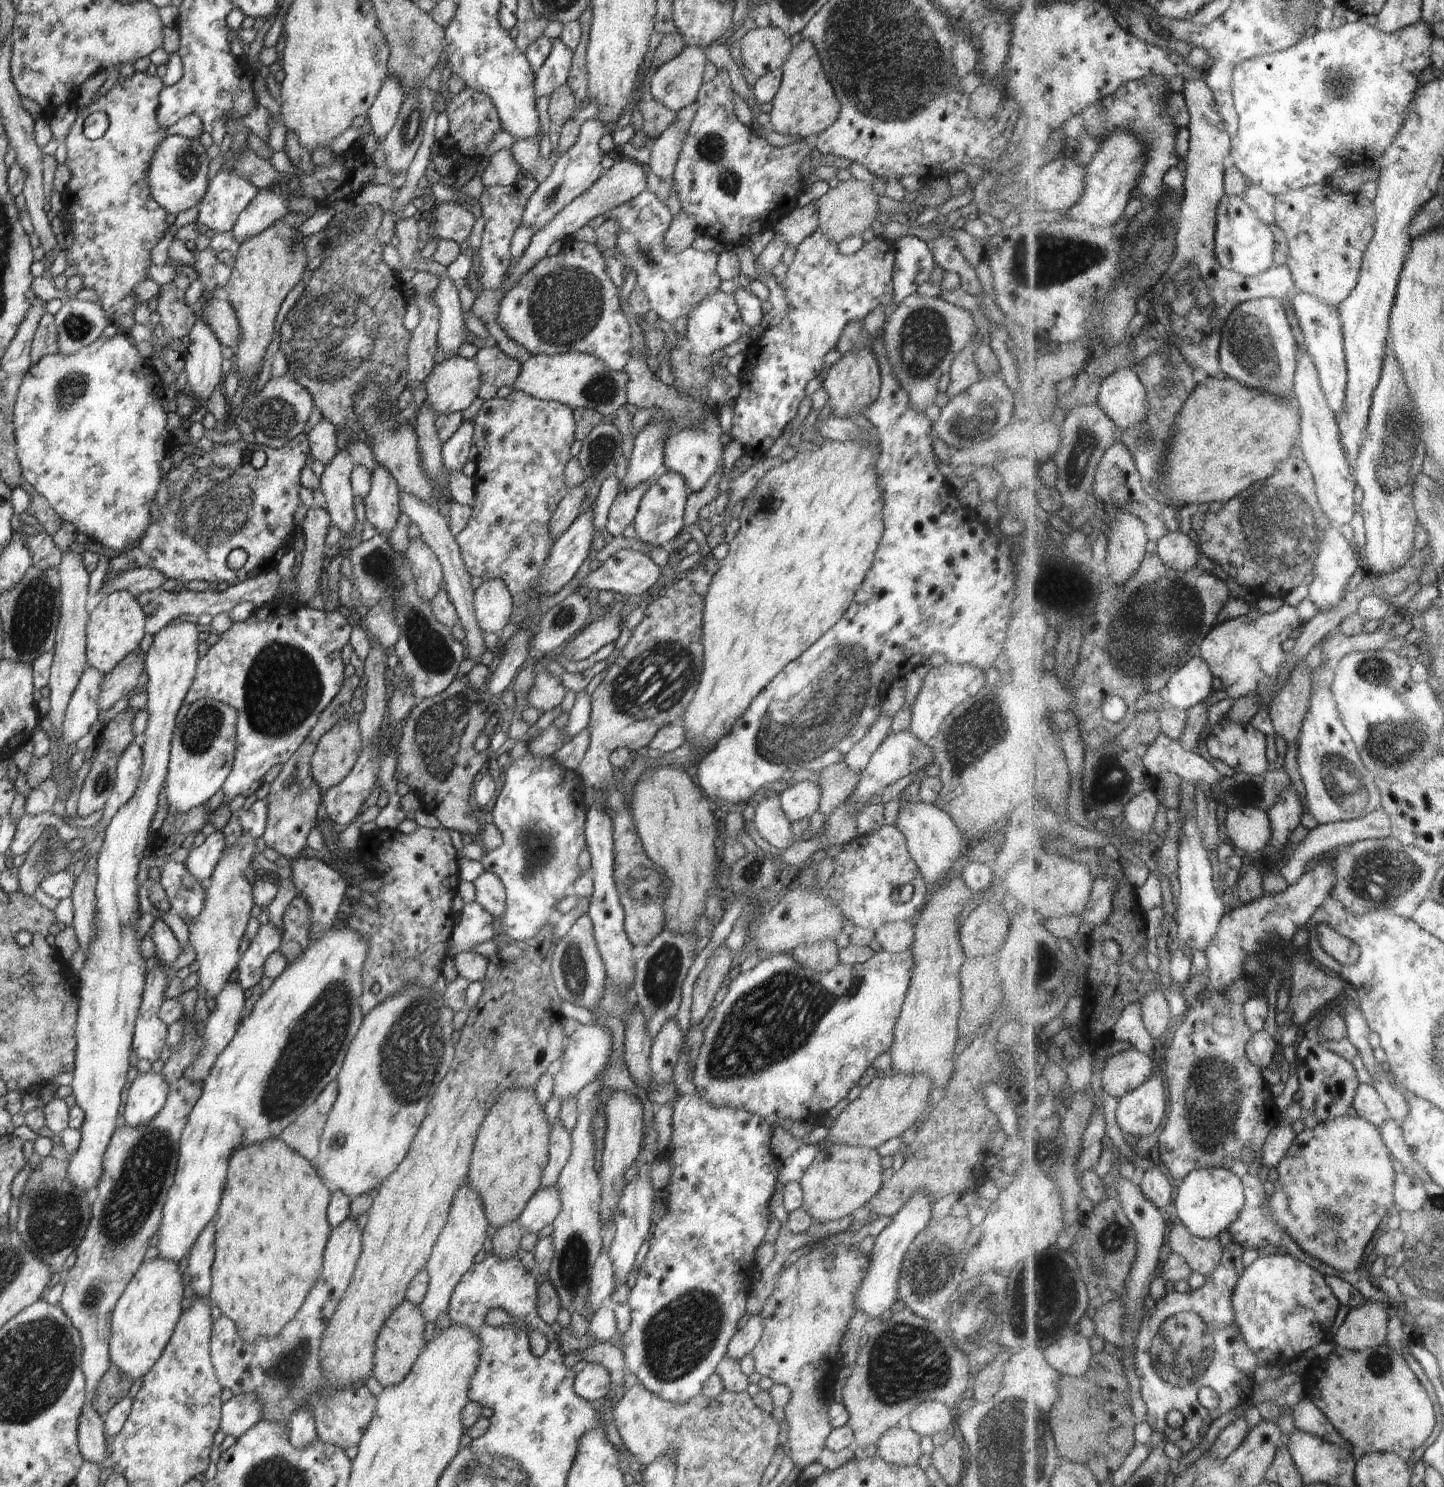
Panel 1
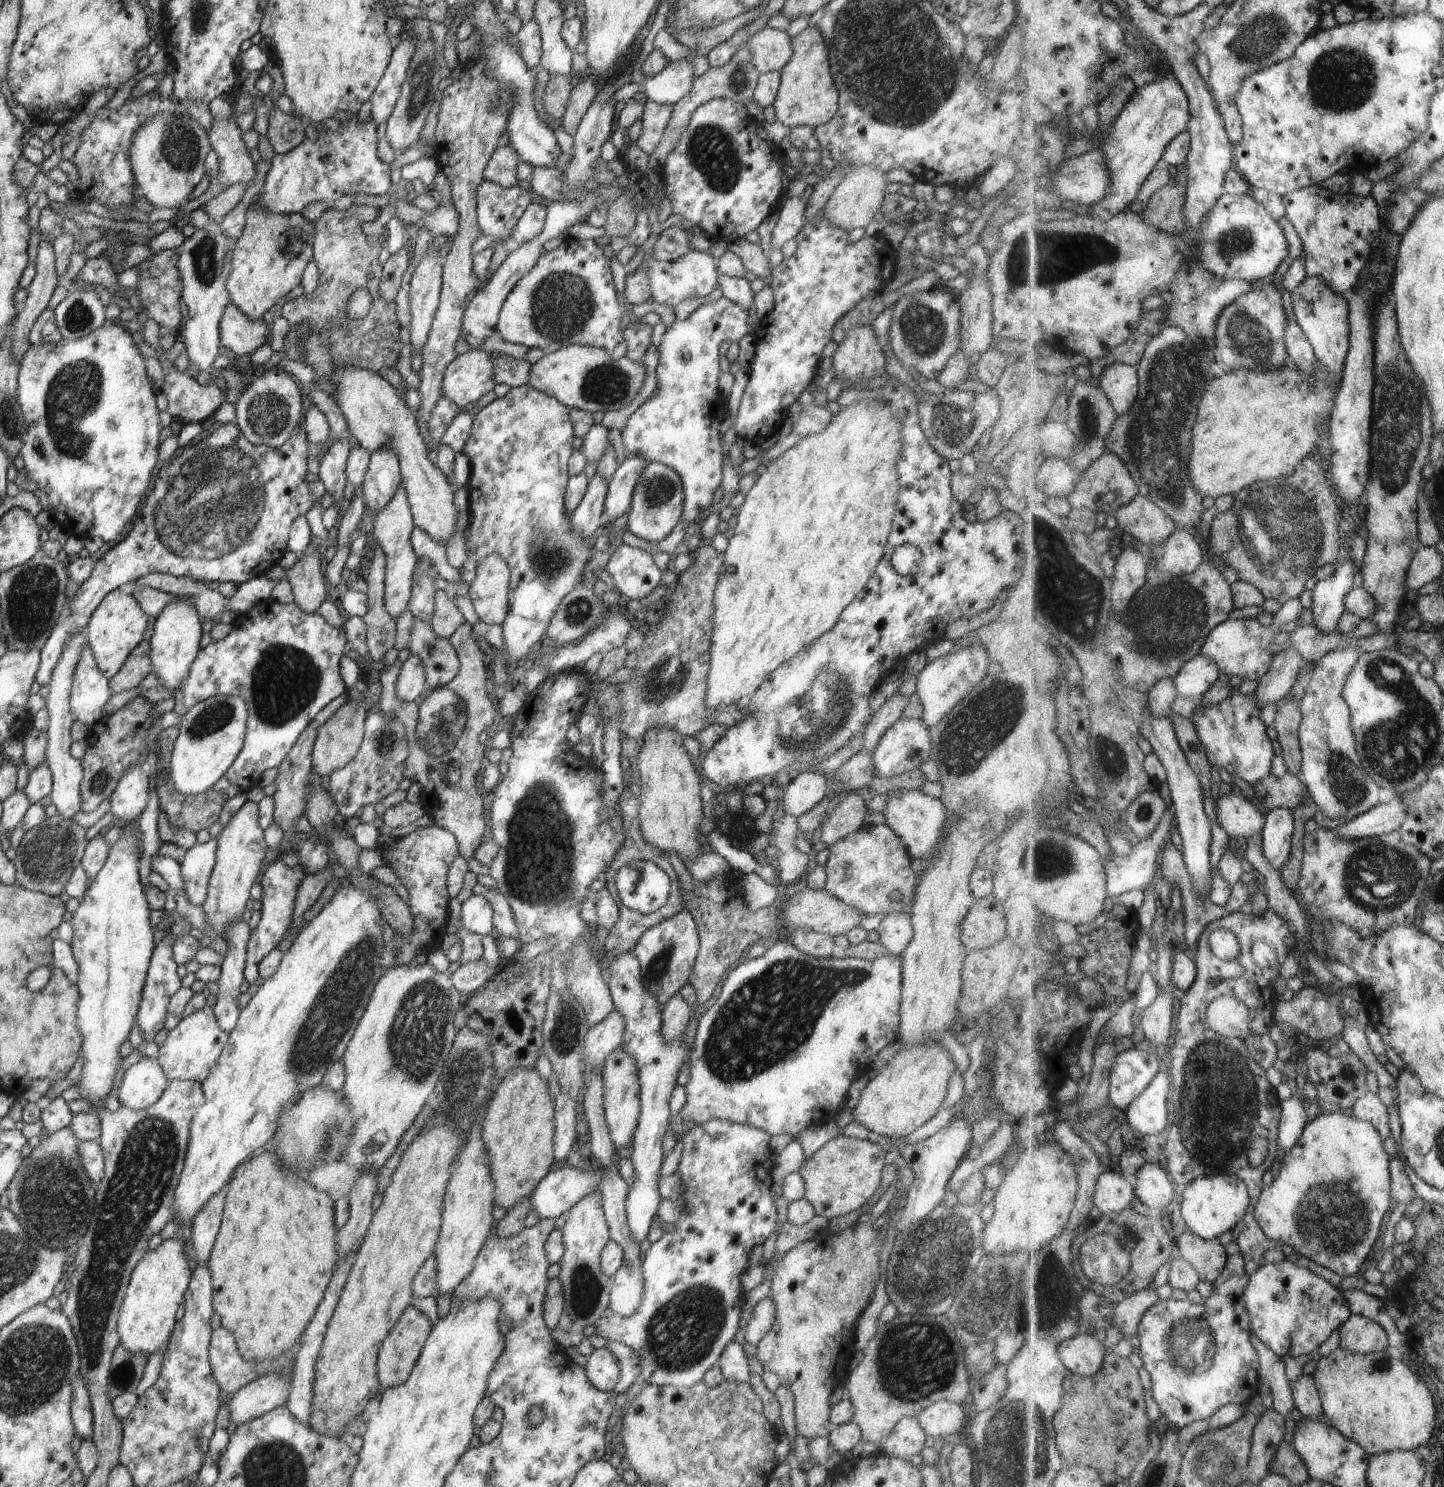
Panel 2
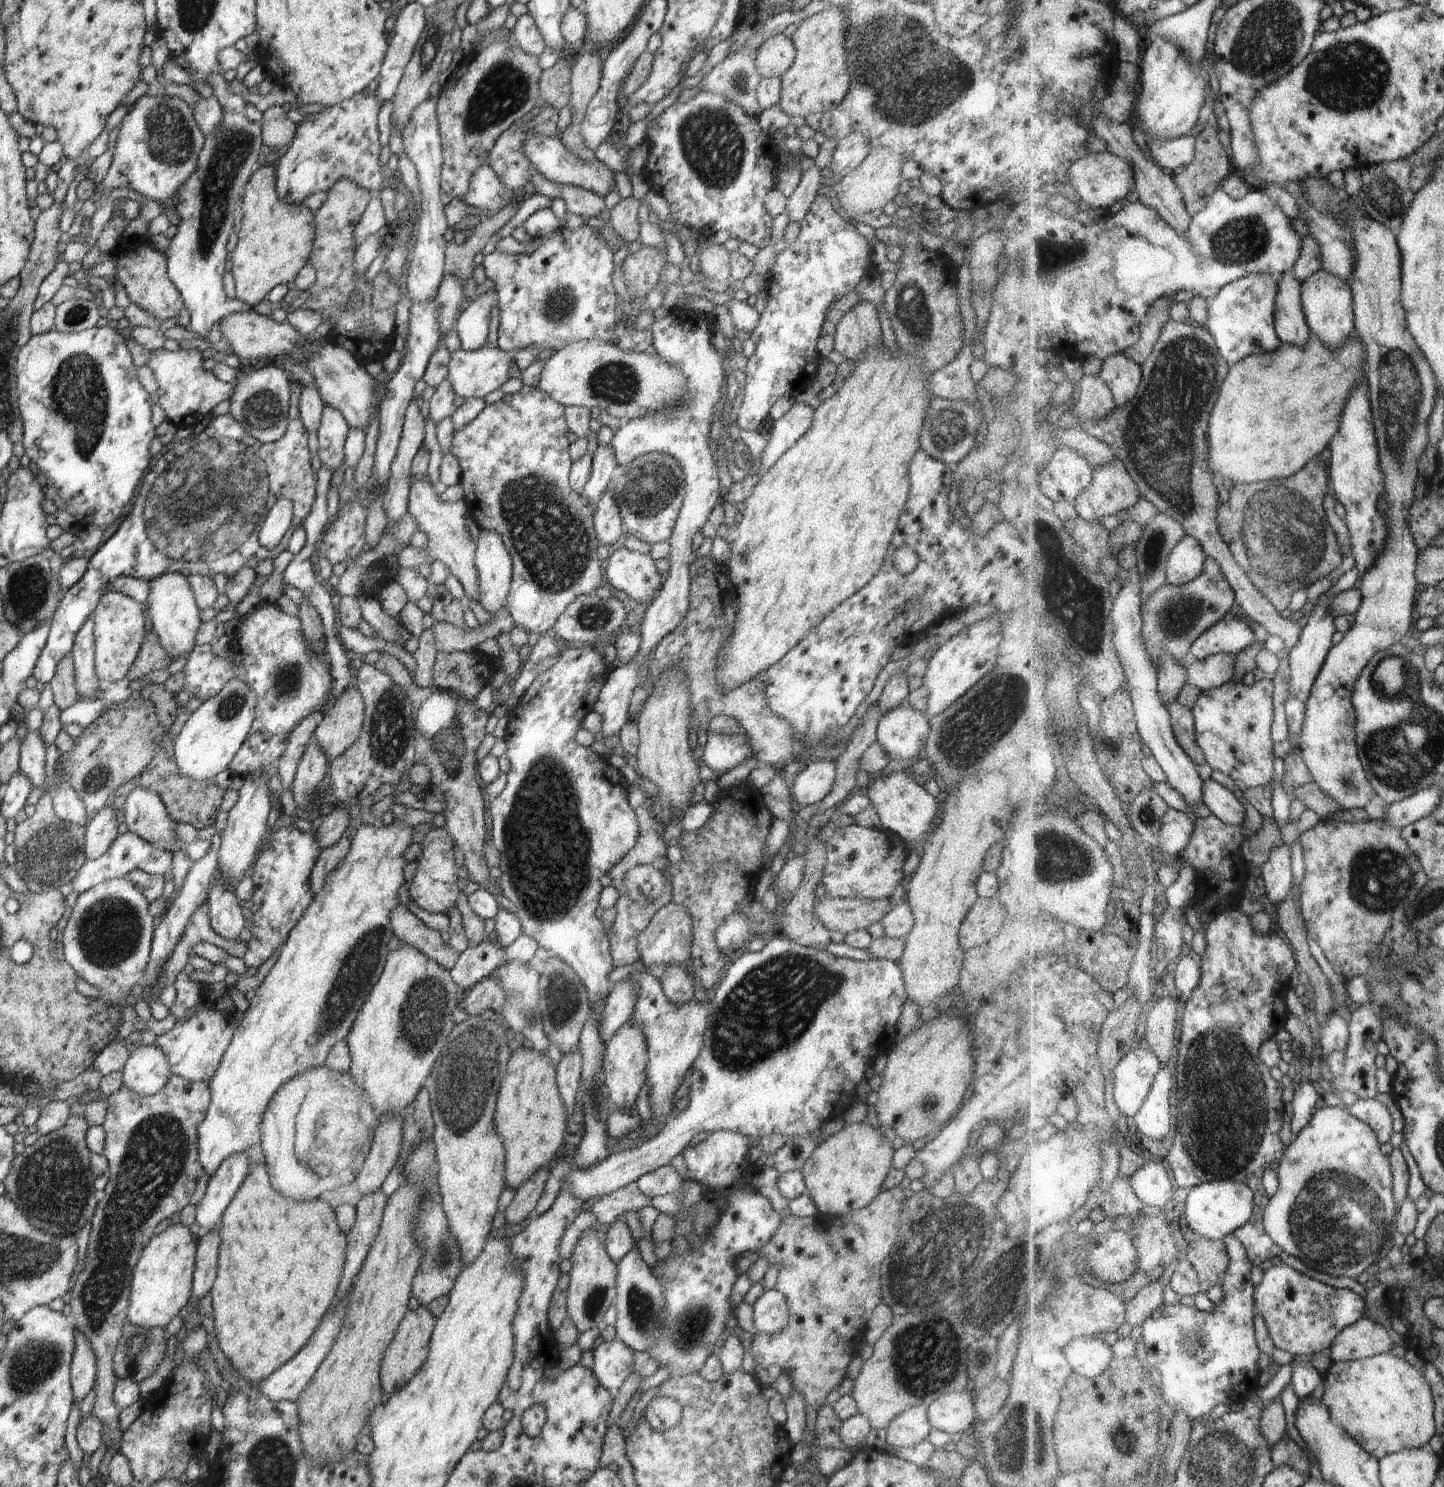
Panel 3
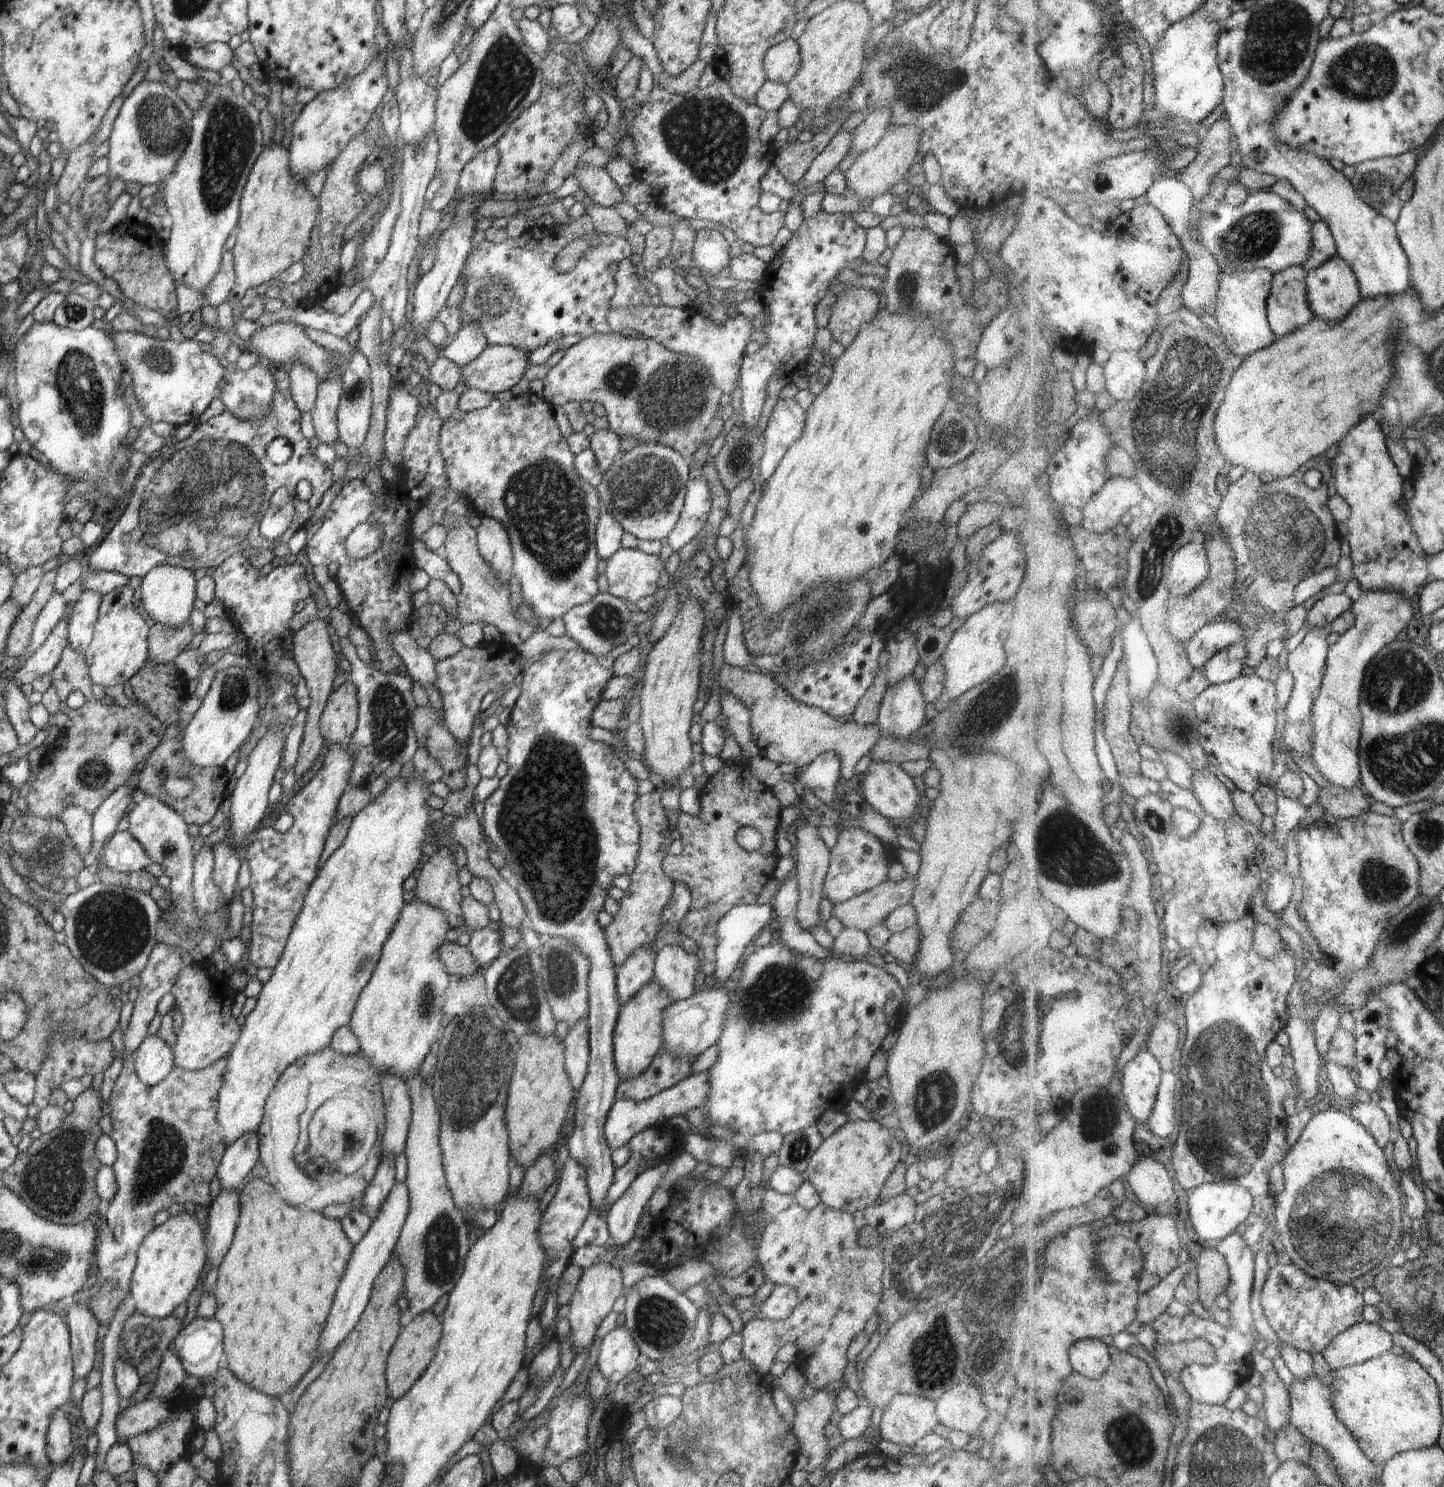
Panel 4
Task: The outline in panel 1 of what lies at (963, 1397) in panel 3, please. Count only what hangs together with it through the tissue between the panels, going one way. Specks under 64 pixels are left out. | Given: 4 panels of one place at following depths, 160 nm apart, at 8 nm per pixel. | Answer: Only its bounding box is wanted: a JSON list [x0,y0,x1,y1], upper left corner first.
[906,1399,956,1437]

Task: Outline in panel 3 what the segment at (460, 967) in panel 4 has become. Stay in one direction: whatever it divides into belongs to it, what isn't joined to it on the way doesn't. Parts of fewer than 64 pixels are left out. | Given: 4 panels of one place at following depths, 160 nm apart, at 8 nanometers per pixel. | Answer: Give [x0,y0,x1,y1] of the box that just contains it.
[390,904,458,970]

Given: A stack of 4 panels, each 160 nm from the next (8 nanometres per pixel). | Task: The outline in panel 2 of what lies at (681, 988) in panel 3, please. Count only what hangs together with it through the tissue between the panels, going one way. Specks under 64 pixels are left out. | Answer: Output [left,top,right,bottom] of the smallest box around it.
[661,993,692,1041]

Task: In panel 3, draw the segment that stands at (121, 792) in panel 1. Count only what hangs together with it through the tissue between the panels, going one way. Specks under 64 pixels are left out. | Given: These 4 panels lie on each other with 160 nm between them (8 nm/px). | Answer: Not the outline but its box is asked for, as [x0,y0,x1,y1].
[122,786,179,854]

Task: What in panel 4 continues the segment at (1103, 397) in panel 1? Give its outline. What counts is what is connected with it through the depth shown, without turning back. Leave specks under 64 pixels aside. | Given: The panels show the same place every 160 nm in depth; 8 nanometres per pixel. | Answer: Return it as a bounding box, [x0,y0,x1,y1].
[1104,352,1147,402]

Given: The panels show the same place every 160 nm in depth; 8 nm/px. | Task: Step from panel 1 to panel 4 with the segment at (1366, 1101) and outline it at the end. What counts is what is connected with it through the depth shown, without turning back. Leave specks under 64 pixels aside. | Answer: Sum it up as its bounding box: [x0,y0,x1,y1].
[1351,1102,1396,1148]

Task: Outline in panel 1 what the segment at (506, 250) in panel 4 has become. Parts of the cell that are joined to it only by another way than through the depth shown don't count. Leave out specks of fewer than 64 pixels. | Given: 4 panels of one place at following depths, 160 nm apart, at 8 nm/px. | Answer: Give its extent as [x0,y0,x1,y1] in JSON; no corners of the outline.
[497,240,631,371]

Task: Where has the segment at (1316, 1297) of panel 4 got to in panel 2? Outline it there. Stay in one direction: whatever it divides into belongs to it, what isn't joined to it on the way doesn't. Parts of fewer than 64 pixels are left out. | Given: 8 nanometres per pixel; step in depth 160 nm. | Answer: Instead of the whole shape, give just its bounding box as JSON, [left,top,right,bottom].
[1246,1258,1352,1356]

